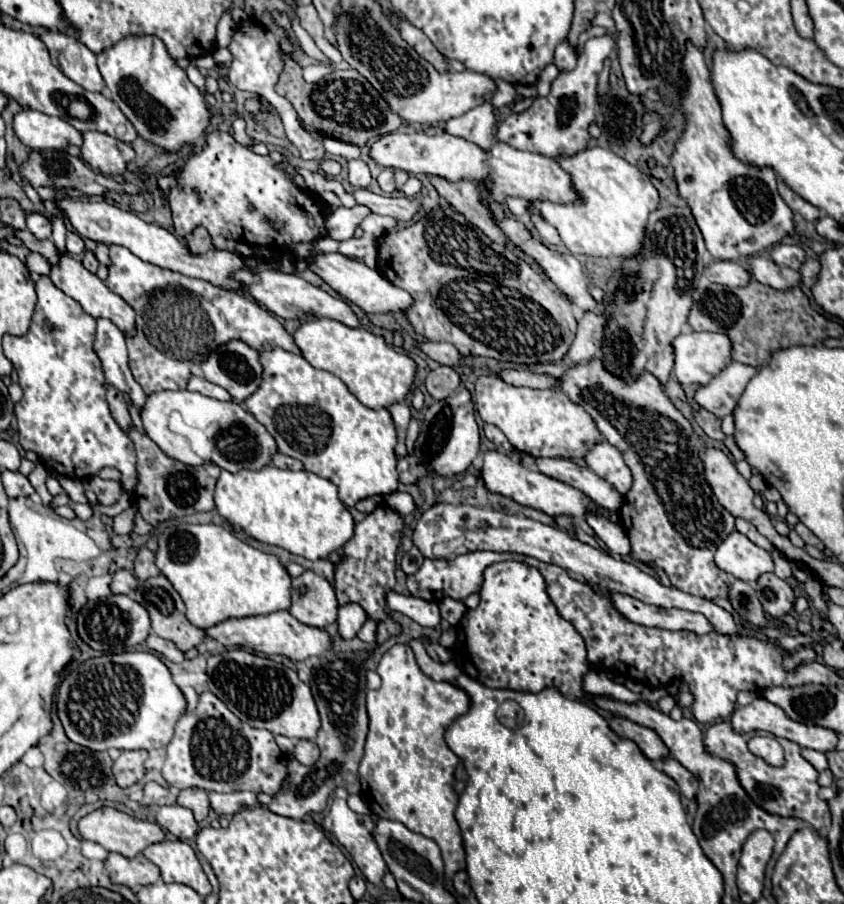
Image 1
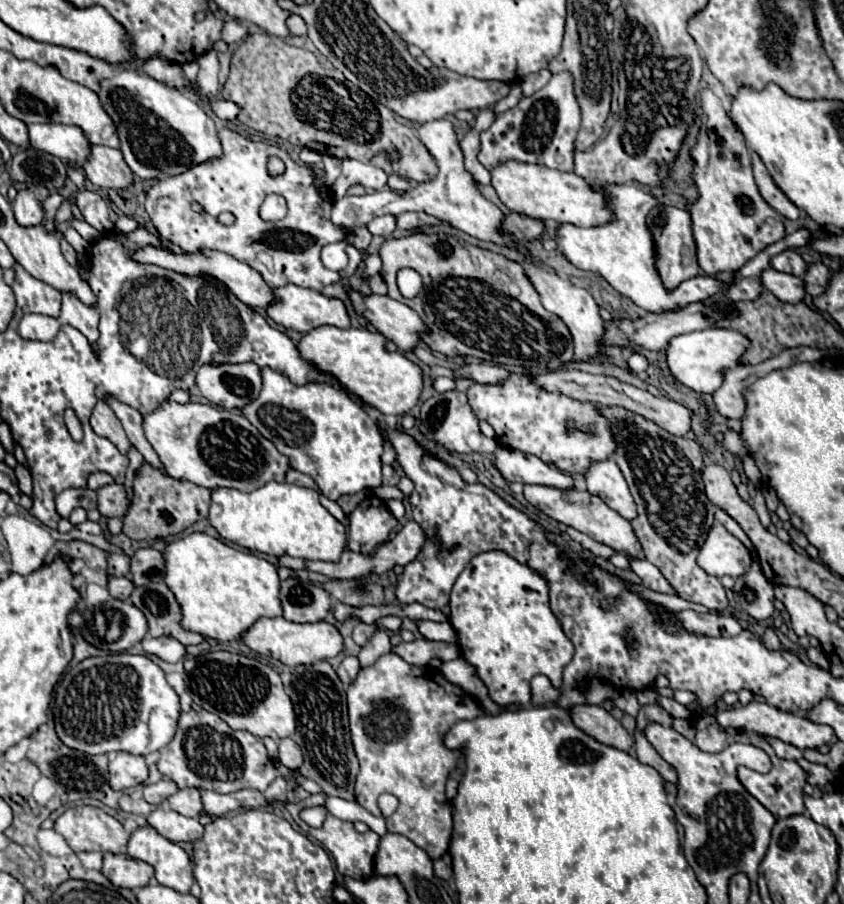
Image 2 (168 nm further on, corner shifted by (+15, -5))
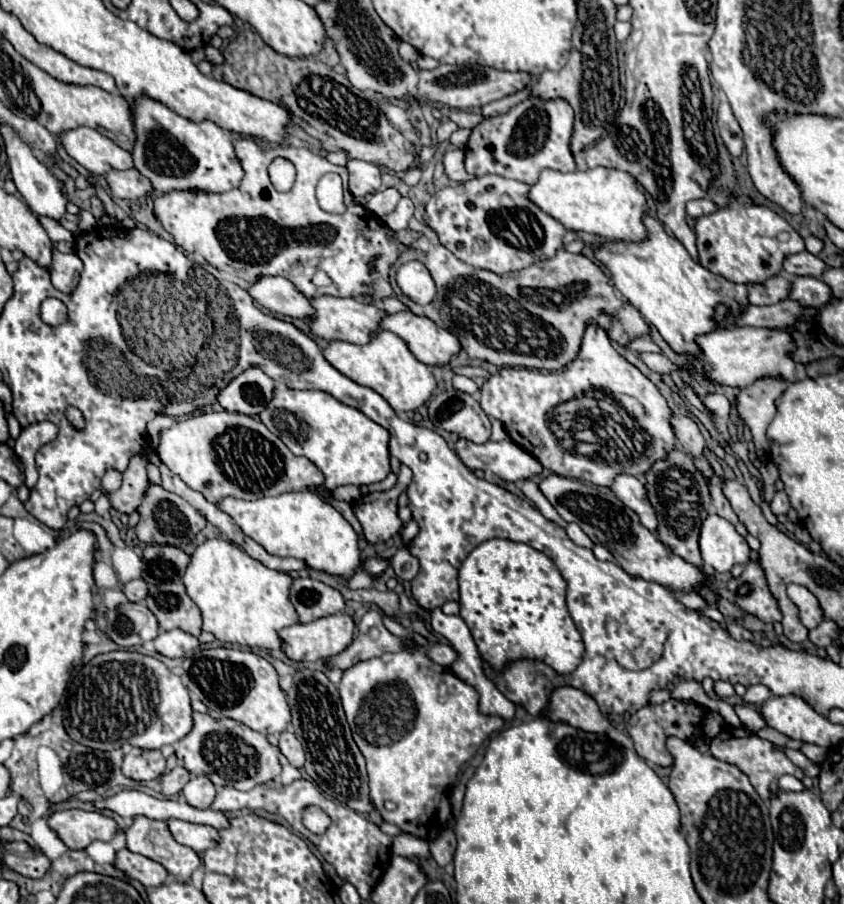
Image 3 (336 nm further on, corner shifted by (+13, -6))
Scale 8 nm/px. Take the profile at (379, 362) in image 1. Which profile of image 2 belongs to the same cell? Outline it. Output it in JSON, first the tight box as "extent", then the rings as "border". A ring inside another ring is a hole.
{"extent":[299,326,423,414],"border":[[[319,326],[305,334],[299,342],[299,350],[305,360],[315,364],[321,372],[329,372],[341,382],[341,386],[363,404],[373,406],[381,414],[407,414],[421,396],[423,372],[421,368],[407,360],[401,352],[389,352],[385,348],[387,340],[379,332],[369,332],[365,328],[335,328]]]}

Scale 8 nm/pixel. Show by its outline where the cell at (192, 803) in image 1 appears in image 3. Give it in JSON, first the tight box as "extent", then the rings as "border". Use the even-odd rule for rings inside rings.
{"extent":[181,775,217,809],"border":[[[199,775],[199,777],[191,777],[191,781],[183,787],[181,795],[195,809],[209,809],[217,791],[215,791],[215,785],[207,777]]]}

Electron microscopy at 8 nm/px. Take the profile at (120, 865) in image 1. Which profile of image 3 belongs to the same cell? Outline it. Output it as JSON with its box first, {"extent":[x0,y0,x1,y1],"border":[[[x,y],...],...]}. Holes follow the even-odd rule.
{"extent":[113,849,169,887],"border":[[[129,849],[117,851],[113,865],[115,865],[115,869],[123,871],[129,879],[137,879],[145,887],[157,887],[169,879],[169,873],[165,871],[163,865],[159,865],[143,855],[135,855]]]}

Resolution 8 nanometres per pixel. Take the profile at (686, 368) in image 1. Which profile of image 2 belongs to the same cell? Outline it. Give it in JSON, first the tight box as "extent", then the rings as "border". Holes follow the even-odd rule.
{"extent":[667,330,749,394],"border":[[[697,330],[689,334],[681,334],[671,340],[667,348],[667,364],[671,374],[677,378],[677,382],[693,388],[701,394],[713,394],[725,378],[725,370],[741,364],[741,354],[745,354],[749,346],[749,340],[743,334],[737,334],[737,330]]]}

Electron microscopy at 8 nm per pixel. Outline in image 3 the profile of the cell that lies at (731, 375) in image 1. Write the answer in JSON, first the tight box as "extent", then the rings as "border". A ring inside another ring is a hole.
{"extent":[735,377,787,457],"border":[[[761,377],[753,385],[743,387],[735,397],[737,415],[751,429],[759,457],[769,453],[765,429],[775,417],[775,399],[785,391],[785,387],[787,381],[783,377]]]}

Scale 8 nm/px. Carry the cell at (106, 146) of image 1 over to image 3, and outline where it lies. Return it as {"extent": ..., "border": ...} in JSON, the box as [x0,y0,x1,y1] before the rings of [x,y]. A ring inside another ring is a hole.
{"extent":[105,167,151,199],"border":[[[133,167],[133,169],[125,169],[125,171],[117,171],[111,169],[105,175],[105,181],[111,189],[111,193],[115,193],[115,197],[119,199],[141,199],[147,193],[151,193],[151,183]]]}

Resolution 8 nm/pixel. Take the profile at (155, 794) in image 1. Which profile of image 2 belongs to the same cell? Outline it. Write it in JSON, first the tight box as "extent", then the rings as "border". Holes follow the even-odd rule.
{"extent":[145,778,177,804],"border":[[[163,778],[157,784],[145,784],[145,800],[151,804],[161,804],[165,802],[169,796],[173,796],[177,792],[177,784],[169,778]]]}

